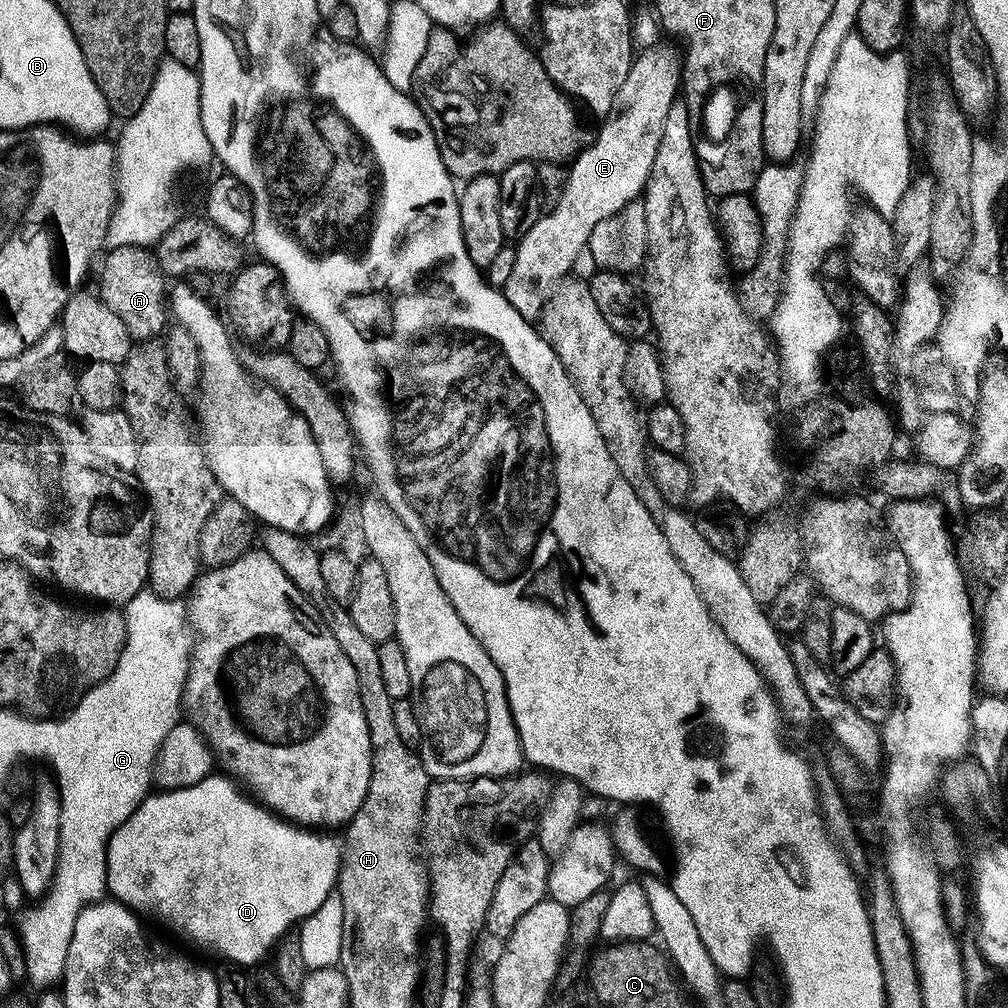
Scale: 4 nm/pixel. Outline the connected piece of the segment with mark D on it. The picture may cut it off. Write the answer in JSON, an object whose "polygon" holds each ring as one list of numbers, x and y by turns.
{"polygon":[[224,774,219,775,209,775,206,783,195,790,170,788,153,791,145,796,144,801,137,804,136,809,132,811,132,816,126,818,126,822,122,822,122,826,118,826,118,830,109,840,107,891,110,893,111,899,120,901,121,904,131,908,141,917,157,916,158,919,165,920,172,928,180,927,200,948,213,948,218,955,225,956,226,959,233,960,236,964,256,964,267,952,269,955,273,951,274,945,285,935,283,932,292,923,295,925,314,915,318,906,322,906,322,902,326,902,329,892,337,887,342,844,337,837,336,840,332,837,335,835,294,824,291,820,284,819,283,816,277,816,276,813,264,807,259,800,249,795,235,779]]}

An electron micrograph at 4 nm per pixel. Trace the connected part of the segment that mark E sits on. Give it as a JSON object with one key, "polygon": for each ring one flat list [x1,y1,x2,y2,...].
{"polygon":[[658,44,647,54,640,68,649,72,649,76,636,76,635,69,628,70,595,140,587,143,571,161,557,202,517,241,516,263,504,285,504,293,528,320,537,319,550,290,587,249,596,224,615,217,644,191,666,116,680,92,682,65,679,51,672,46]]}

